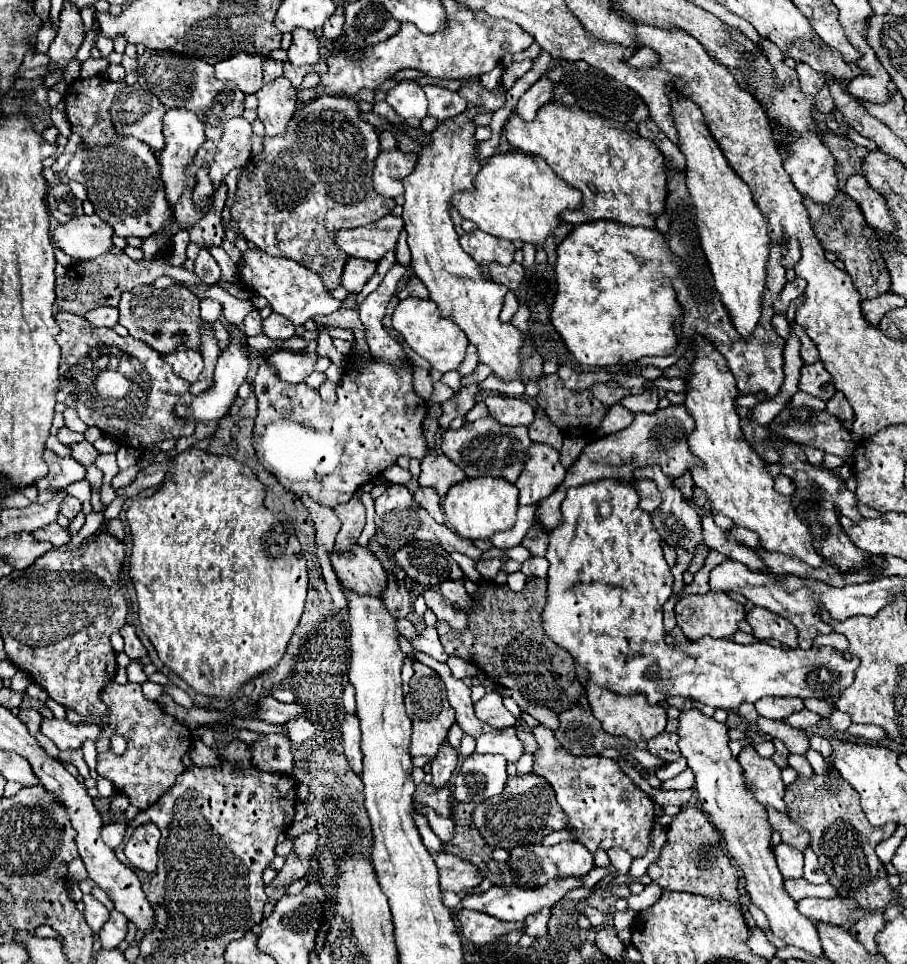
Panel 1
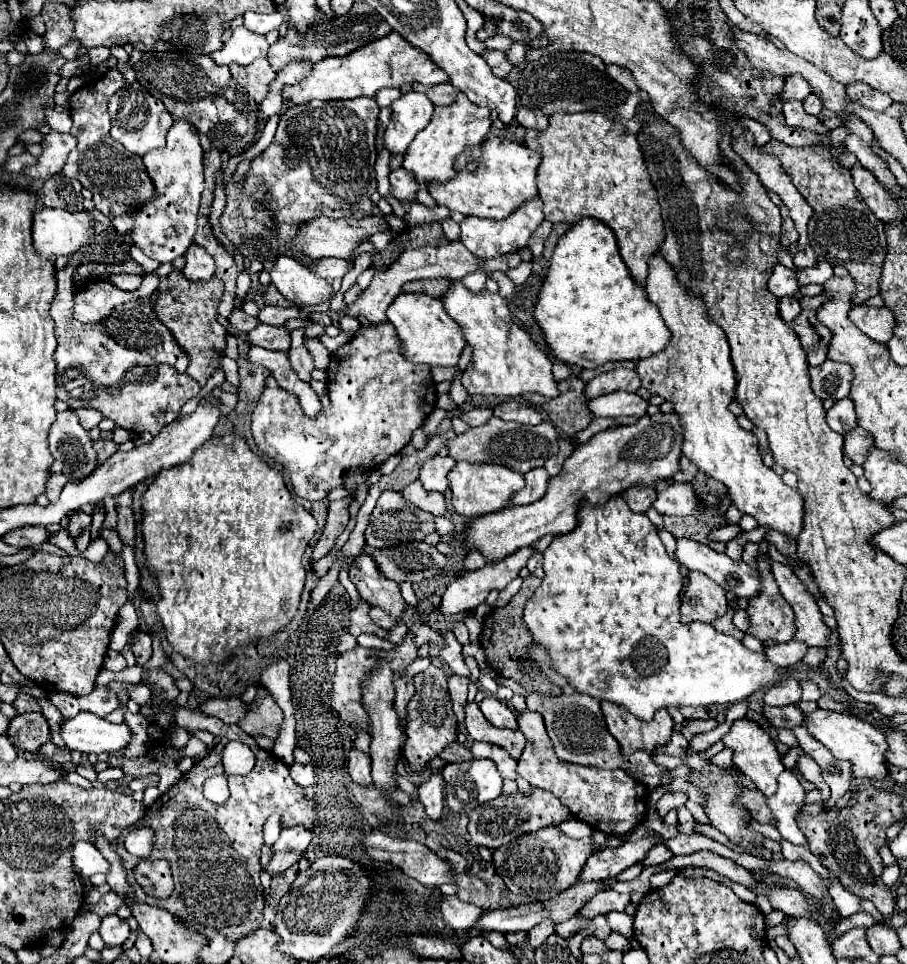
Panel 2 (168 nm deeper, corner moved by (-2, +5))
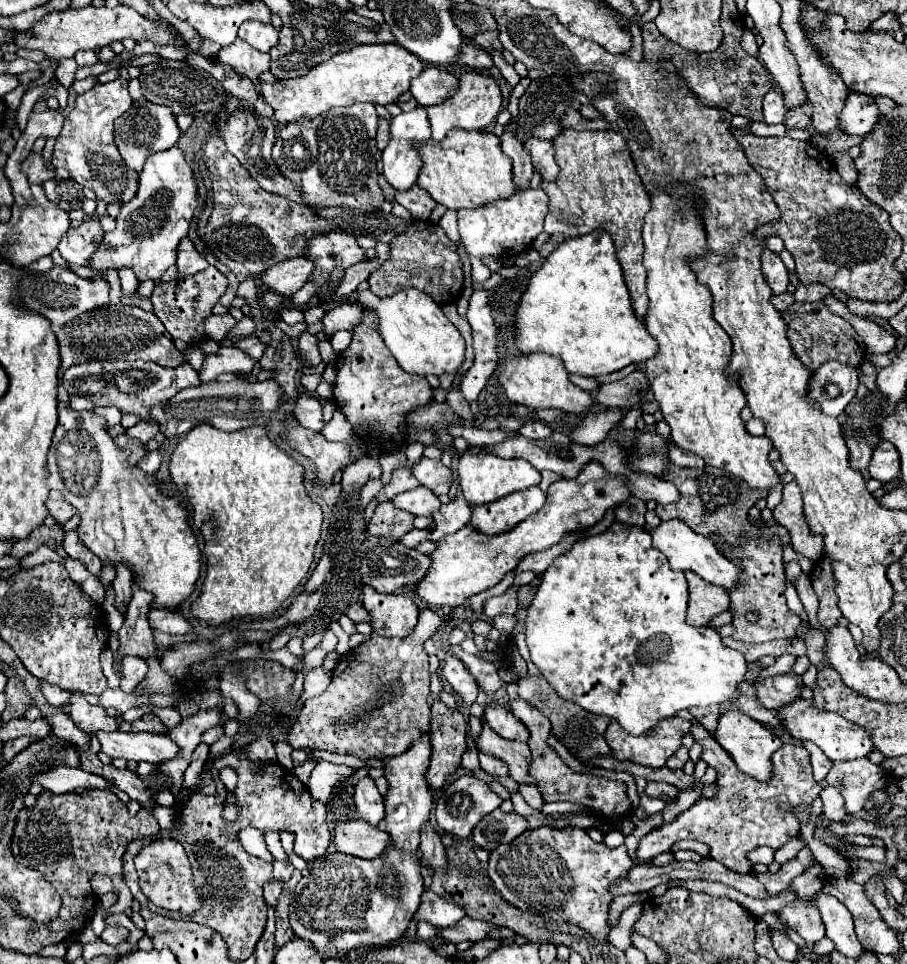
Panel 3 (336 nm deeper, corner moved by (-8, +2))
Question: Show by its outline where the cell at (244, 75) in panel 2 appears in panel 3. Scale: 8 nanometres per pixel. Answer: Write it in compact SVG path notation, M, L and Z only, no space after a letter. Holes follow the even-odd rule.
M236 37L236 41L232 45L222 47L218 51L218 61L228 63L234 71L246 75L254 85L258 85L260 83L258 75L268 69L270 55L262 53L262 51L256 51L246 41L242 41L242 39Z

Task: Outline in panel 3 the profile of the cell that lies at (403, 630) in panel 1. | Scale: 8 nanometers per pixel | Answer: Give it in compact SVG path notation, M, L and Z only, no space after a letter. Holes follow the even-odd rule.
M352 603L352 605L348 605L348 609L344 611L354 623L360 623L360 621L370 621L370 615L368 615L368 611L362 607L362 603Z

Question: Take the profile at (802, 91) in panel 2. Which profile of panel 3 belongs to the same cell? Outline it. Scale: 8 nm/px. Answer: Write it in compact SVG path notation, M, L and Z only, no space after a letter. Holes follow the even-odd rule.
M770 91L766 93L764 101L762 101L762 111L764 111L764 123L766 125L776 125L782 123L784 115L786 115L786 107L782 103L782 91Z

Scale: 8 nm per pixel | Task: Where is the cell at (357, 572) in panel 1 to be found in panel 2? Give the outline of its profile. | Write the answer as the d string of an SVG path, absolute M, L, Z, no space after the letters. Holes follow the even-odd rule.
M360 554L348 572L350 580L358 588L358 594L370 606L380 606L392 618L398 618L406 608L406 602L398 592L398 584L380 572L376 560L370 554Z

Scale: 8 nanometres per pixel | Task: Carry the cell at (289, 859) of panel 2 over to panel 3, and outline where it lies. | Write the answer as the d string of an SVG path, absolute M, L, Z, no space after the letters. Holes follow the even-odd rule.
M276 881L266 883L266 887L264 887L264 901L266 901L266 905L268 907L276 907L280 893L282 893L282 883L276 883Z

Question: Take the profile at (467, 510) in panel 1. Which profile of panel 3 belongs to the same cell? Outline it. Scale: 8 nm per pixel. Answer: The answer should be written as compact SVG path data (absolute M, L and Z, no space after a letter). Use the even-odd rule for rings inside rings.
M470 447L458 463L458 483L470 503L492 503L500 497L514 493L516 489L528 489L540 483L540 473L524 459L502 459L492 453L480 451L480 447Z

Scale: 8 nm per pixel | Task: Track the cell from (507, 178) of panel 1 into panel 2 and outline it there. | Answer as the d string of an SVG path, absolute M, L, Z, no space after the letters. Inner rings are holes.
M490 138L484 142L484 156L480 156L480 168L476 172L462 172L460 176L456 176L456 180L448 180L448 184L428 188L428 192L438 204L462 212L464 216L504 220L522 204L538 196L536 174L540 162L540 152L526 148L516 140Z

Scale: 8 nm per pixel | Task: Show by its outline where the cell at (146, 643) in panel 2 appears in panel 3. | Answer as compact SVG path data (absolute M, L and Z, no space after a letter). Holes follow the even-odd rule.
M126 657L124 667L122 667L122 679L120 679L120 689L130 693L136 689L136 685L144 679L148 671L148 665L140 657Z

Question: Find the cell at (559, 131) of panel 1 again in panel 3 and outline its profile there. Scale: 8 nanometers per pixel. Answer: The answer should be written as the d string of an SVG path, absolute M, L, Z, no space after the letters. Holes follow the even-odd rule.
M564 129L554 137L554 149L560 155L560 175L554 183L542 183L550 197L544 231L548 235L562 233L564 237L582 237L596 229L608 231L616 247L616 257L624 273L634 315L644 321L648 295L646 269L642 267L642 225L644 215L650 211L650 195L634 171L634 161L630 159L626 141L616 131Z

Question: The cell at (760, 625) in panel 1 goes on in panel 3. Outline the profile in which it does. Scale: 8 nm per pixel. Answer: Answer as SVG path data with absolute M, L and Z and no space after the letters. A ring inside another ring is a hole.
M758 537L758 539L746 539L736 545L730 545L726 541L718 541L716 549L726 555L738 569L738 587L730 589L730 611L732 611L732 637L744 643L764 643L774 639L792 639L796 629L802 625L802 619L792 613L784 599L784 561L782 561L782 541L778 537ZM746 611L756 611L760 619L756 623L746 621Z

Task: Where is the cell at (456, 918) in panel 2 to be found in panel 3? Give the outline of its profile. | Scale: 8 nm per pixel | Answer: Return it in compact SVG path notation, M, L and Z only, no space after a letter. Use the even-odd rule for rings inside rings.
M432 891L422 893L420 905L416 913L412 915L412 919L428 921L436 927L450 927L458 923L462 917L466 917L466 913L458 909L456 903L450 903L450 899L442 899L440 895L434 895Z

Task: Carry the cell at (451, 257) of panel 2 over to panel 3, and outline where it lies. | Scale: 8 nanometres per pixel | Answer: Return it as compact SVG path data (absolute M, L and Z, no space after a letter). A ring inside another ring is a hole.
M338 303L334 305L326 317L322 319L324 323L324 335L330 339L336 331L350 331L358 325L358 319L362 319L362 311L364 307L360 307L358 303Z

